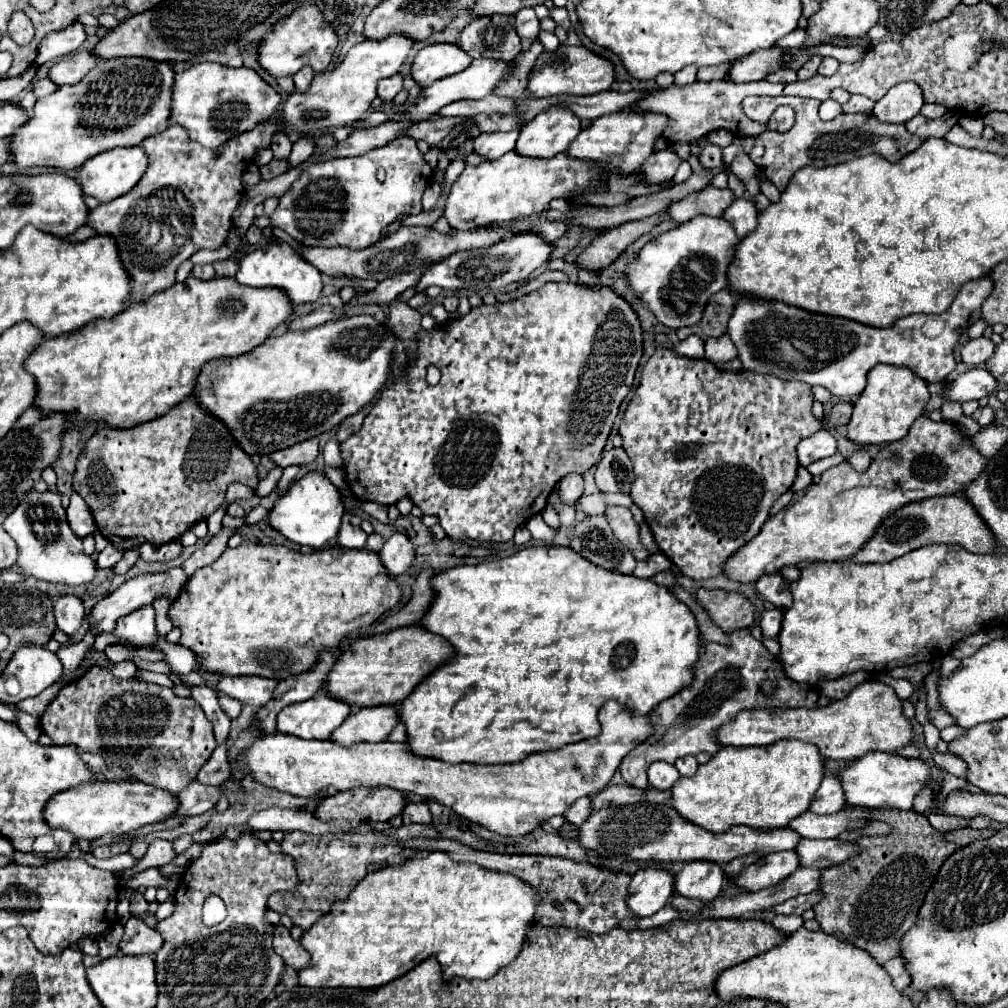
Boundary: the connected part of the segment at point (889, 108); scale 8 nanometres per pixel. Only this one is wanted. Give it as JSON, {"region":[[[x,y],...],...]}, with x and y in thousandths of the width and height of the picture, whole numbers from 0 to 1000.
{"region":[[[895,81],[885,85],[875,99],[869,101],[865,113],[875,121],[897,123],[915,107],[915,89],[907,81]]]}

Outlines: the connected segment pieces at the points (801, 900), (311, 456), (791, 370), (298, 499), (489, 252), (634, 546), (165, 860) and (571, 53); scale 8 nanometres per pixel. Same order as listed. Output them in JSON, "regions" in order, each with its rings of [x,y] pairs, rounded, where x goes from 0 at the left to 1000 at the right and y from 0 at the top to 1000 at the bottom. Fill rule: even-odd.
{"regions":[[[[804,885],[800,889],[790,889],[790,891],[784,891],[782,895],[776,895],[774,899],[766,901],[764,905],[768,907],[796,907],[798,903],[806,901],[812,893],[813,893],[813,885]]],[[[308,435],[302,438],[296,438],[294,442],[286,442],[282,446],[276,446],[268,452],[268,456],[278,462],[278,464],[286,464],[286,462],[300,462],[300,460],[308,460],[313,456],[315,450],[315,435]]],[[[972,276],[956,282],[944,300],[944,304],[935,310],[935,312],[905,312],[895,317],[891,317],[883,325],[865,325],[857,323],[845,317],[837,315],[825,315],[825,313],[815,313],[815,312],[806,312],[788,304],[780,304],[776,300],[764,300],[764,298],[742,298],[736,296],[730,302],[730,308],[722,319],[722,331],[726,333],[726,339],[732,345],[732,355],[738,363],[738,367],[744,369],[756,369],[756,371],[768,371],[778,377],[794,377],[804,383],[812,381],[817,383],[821,389],[827,393],[853,393],[859,385],[859,371],[869,363],[869,361],[887,361],[887,363],[899,363],[911,371],[911,375],[917,375],[919,379],[937,379],[942,369],[946,369],[948,361],[944,361],[944,347],[952,337],[954,331],[954,321],[956,327],[960,325],[962,317],[966,312],[972,310],[972,302],[978,298],[978,294],[984,290],[984,278],[982,276]],[[768,339],[774,345],[772,351],[768,353]]],[[[308,468],[302,474],[288,480],[272,498],[268,510],[266,510],[266,522],[278,528],[284,536],[296,542],[308,542],[312,546],[319,544],[327,536],[335,532],[337,516],[341,510],[341,502],[337,496],[335,486],[329,482],[329,478],[315,468]]],[[[530,230],[512,232],[508,236],[492,240],[490,244],[484,244],[484,246],[462,248],[462,250],[452,250],[452,252],[444,254],[442,258],[425,266],[423,272],[419,274],[419,278],[415,280],[415,284],[417,284],[417,290],[427,282],[442,286],[442,288],[464,288],[464,290],[472,290],[472,292],[488,290],[488,288],[500,286],[508,280],[522,278],[532,266],[536,266],[540,260],[546,258],[546,252],[550,246],[552,246],[552,242],[540,238],[538,234],[534,234]]],[[[605,502],[601,506],[601,514],[605,518],[605,524],[609,528],[609,532],[623,544],[627,546],[627,552],[635,558],[635,556],[643,556],[643,546],[639,546],[639,540],[635,538],[635,528],[633,528],[633,520],[629,518],[627,510],[623,504],[617,502]]],[[[153,833],[145,845],[145,849],[133,859],[133,861],[122,864],[117,869],[117,878],[121,879],[129,871],[129,869],[141,863],[147,863],[147,861],[159,861],[159,859],[165,859],[169,857],[177,847],[173,845],[171,841],[171,835],[167,833]]],[[[554,46],[550,52],[538,52],[526,73],[524,73],[524,85],[522,89],[530,97],[542,97],[542,95],[556,95],[556,93],[593,93],[599,89],[605,89],[609,81],[609,65],[581,50],[579,46]]]]}

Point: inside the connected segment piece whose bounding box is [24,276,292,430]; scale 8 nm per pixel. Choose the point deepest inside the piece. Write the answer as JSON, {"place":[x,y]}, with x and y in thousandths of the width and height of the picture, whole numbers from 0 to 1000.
{"place":[123,368]}

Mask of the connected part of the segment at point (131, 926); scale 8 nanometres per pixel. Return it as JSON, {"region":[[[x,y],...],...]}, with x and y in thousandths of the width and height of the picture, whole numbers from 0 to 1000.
{"region":[[[129,911],[125,917],[123,917],[123,929],[119,933],[119,942],[125,946],[125,948],[141,948],[141,946],[155,946],[157,940],[161,938],[161,929],[145,919],[141,913],[137,911]]]}

